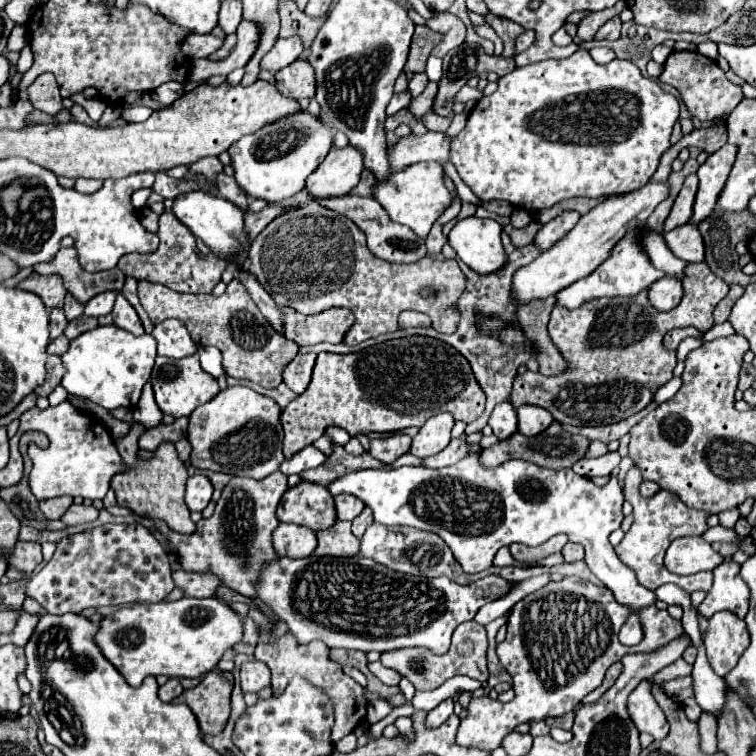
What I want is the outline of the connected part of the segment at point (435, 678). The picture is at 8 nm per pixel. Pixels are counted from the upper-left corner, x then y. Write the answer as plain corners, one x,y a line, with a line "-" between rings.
467,621
455,629
451,647
445,655
433,655
429,649
423,649
423,647
411,647
411,649
395,649
395,651
381,653
381,663
385,667
393,665
393,669
397,673
405,675
415,685
417,691
433,691
455,675
469,675
469,677
485,683
489,679
485,653
487,653
485,627
479,625
477,621

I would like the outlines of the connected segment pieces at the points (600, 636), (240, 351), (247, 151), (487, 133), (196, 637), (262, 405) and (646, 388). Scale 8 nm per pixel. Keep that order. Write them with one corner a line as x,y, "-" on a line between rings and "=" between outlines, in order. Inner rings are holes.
577,577
551,581
515,603
507,619
507,637
503,645
497,645
497,657
513,677
515,699
501,703
491,697
479,697
475,701
475,713
469,703
469,715
461,721
457,731
457,745
491,751
521,723
543,721
575,711
581,699
601,685
605,671
615,661
621,661
623,655
655,651
683,633
677,619
667,611
649,605
647,609
641,609
643,641
627,647
619,643
617,633
629,615
631,609
619,605
607,587
=
233,279
227,285
227,291
221,297
215,295
187,295
167,289
165,285
139,281
137,285
139,301
147,311
149,319
157,325
165,319
179,319
191,333
191,339
197,345
215,345
223,353
223,367
227,375
237,379
247,379
259,383
265,389
277,387
281,379
281,371
287,367
289,361
297,355
299,347
285,339
281,333
265,325
265,317
259,313
257,305
249,297
247,289
241,285
239,279
=
307,111
279,119
277,123
267,125
231,145
229,155
235,169
235,181
253,199
265,199
267,203
289,199
305,187
309,173
313,173
327,157
331,139
331,129
=
581,47
567,59
545,59
545,61
537,61
537,63
531,63
531,65
525,65
525,67
515,67
511,73
503,75
499,79
497,91
489,97
483,97
475,105
475,109
469,113
469,121
467,121
465,129
453,139
453,143
451,143
451,163
455,165
459,177
471,187
471,191
479,199
483,199
483,201
503,199
503,201
509,201
515,207
521,205
521,209
539,211
539,209
551,207
551,205
555,205
563,199
571,199
571,197
621,195
629,193
629,191
635,191
635,189
641,189
643,185
647,185
651,175
657,171
661,155
671,147
669,135
671,135
671,129
673,129
677,119
679,119
679,101
671,93
665,93
653,79
643,77
635,63
631,63
627,59
613,59
607,65
599,65
591,59
589,51
=
179,599
171,603
137,603
133,607
123,607
101,621
101,629
95,635
97,645
103,655
119,669
125,681
133,687
139,687
147,675
167,675
167,677
201,677
217,667
223,653
229,647
235,647
243,639
243,621
241,617
221,599
=
227,387
217,393
211,401
195,409
189,417
187,439
191,443
189,465
197,469
221,471
239,477
263,479
269,473
275,473
283,457
283,427
279,421
279,405
249,387
=
689,263
685,273
683,299
667,313
651,307
648,289
637,297
603,297
573,311
555,307
549,321
549,335
569,363
569,369
553,377
531,371
517,375
511,389
511,405
539,405
553,413
559,423
579,427
617,423
641,411
651,403
653,393
673,377
677,359
675,351
663,349
663,335
677,327
711,329
711,313
729,291
729,285
713,275
705,263

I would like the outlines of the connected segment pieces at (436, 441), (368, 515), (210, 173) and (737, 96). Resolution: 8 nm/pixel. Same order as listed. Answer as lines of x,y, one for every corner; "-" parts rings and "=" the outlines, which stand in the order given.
439,413
431,417
413,437
413,445
409,451
421,459
443,451
451,441
453,425
455,425
455,419
451,417
451,413
=
365,507
363,513
361,513
359,517
355,517
355,521
353,521
353,533
355,533
357,537
361,537
371,523
373,523
373,513
371,513
371,509
=
207,157
207,159
199,159
189,169
191,169
191,173
203,173
207,179
213,181
215,175
223,169
223,165
221,165
221,161
217,157
=
673,51
665,65
663,65
663,73
659,76
661,83
669,83
673,85
683,103
687,105
689,113
701,121
711,121
715,117
721,117
721,115
729,115
737,105
739,101
743,99
743,91
739,85
731,83
723,69
709,57
701,55
701,53
693,53
693,51

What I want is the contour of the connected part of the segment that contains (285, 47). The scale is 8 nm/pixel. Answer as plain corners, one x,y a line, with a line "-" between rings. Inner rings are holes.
293,35
289,39
277,39
275,47
263,57
263,69
277,73
283,67
291,65
303,51
303,39
299,35

